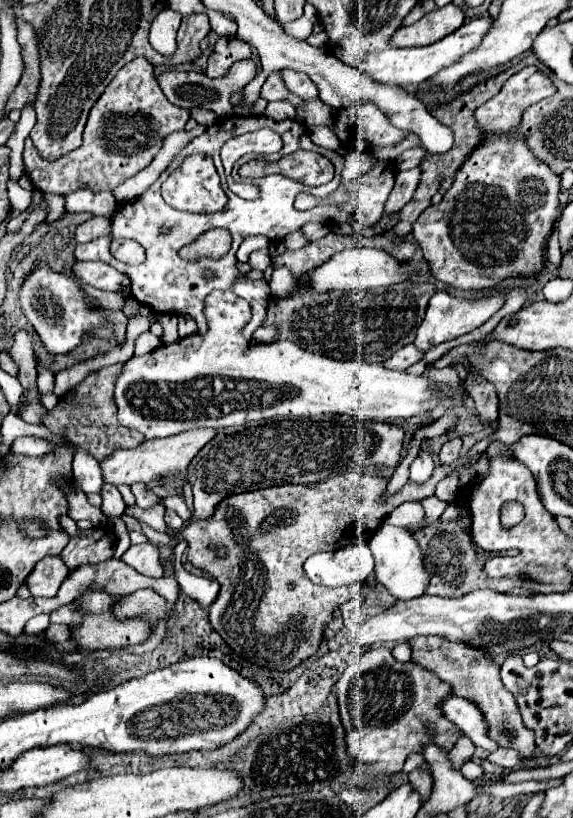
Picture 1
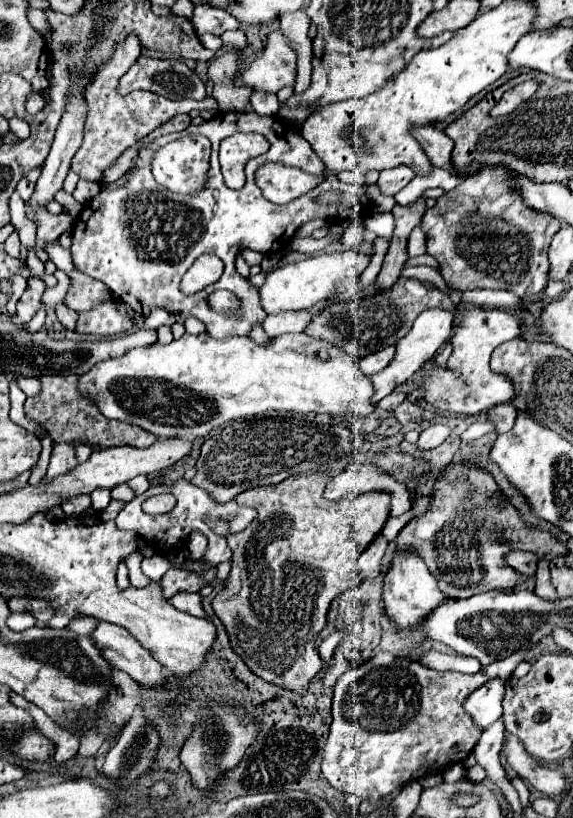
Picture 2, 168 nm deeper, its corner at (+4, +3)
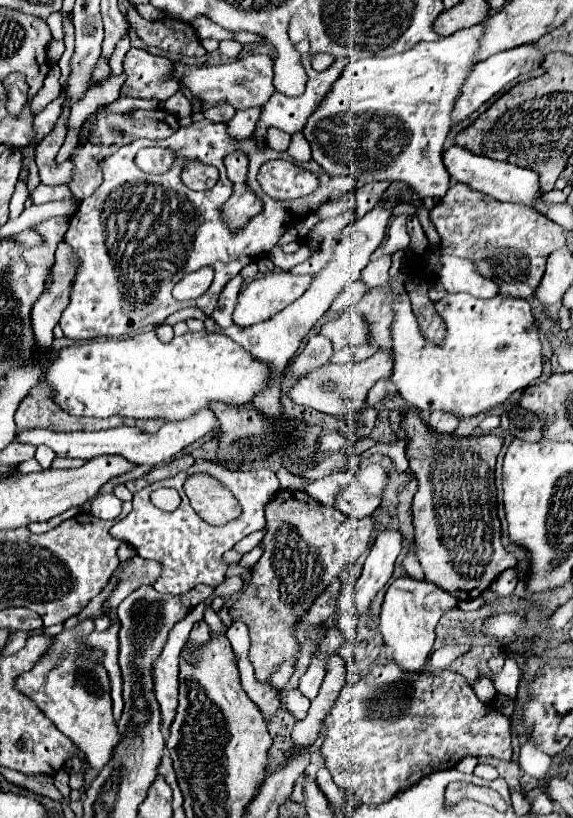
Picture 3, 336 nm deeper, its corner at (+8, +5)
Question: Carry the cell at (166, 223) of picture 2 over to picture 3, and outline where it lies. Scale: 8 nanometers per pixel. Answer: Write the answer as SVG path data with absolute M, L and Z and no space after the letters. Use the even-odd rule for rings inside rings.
M209 119L191 123L189 127L179 127L171 137L160 141L152 141L149 139L137 139L129 145L123 145L117 153L113 153L111 157L107 157L103 161L103 183L101 187L87 199L81 201L79 209L71 215L69 219L69 231L65 233L65 243L75 251L75 255L79 257L79 267L71 285L71 301L67 305L67 309L61 315L61 329L65 333L65 337L69 339L95 339L95 337L121 337L127 333L135 333L147 327L153 327L155 323L161 323L165 317L169 317L171 313L183 309L183 307L199 307L205 311L207 317L211 317L211 313L217 307L217 299L219 293L223 291L223 287L227 285L227 281L239 273L247 263L251 263L253 259L257 259L259 255L269 253L279 239L283 237L283 233L287 231L289 223L295 221L295 217L303 217L309 215L311 211L317 211L323 203L339 199L341 195L353 191L353 179L349 177L331 177L325 175L321 171L321 167L317 167L317 163L307 161L301 163L301 167L313 171L319 175L321 185L313 195L307 195L303 199L295 199L295 201L287 201L287 203L279 203L275 199L269 199L265 193L259 191L257 187L257 171L259 165L263 161L269 159L291 159L287 151L275 151L269 145L261 145L257 143L255 135L243 139L241 143L237 139L231 139L229 131L227 131L227 123L213 123ZM147 145L163 145L163 147L177 147L177 163L173 165L171 171L167 171L165 175L145 175L139 167L135 167L135 153L141 147ZM233 149L243 149L249 155L249 173L247 173L247 187L261 199L263 203L263 211L257 213L255 217L251 217L247 221L247 225L243 225L237 231L231 231L225 221L221 219L221 205L225 203L225 199L231 197L233 193L233 183L227 179L225 175L225 167L221 165L221 157L227 155L227 151ZM189 161L201 161L207 165L213 165L219 169L219 181L215 183L215 187L207 189L207 191L191 191L189 187L185 187L185 183L181 181L181 171ZM203 265L211 265L215 269L215 279L211 283L211 287L207 289L205 295L201 295L199 299L193 301L177 301L171 295L173 285L189 271L197 271Z

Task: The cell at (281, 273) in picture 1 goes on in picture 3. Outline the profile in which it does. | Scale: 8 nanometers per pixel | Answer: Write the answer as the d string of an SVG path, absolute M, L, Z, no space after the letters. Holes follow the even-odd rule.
M275 269L271 273L265 273L261 277L253 279L239 293L239 303L235 307L233 321L237 325L241 325L241 327L247 327L247 325L271 319L273 315L277 315L279 311L283 311L289 303L297 301L309 289L309 285L311 285L313 279L315 279L315 275L293 275L291 271L283 271L283 269Z

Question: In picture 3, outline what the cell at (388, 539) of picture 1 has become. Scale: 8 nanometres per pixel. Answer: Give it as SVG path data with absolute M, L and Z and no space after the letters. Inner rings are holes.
M409 575L397 577L385 593L379 623L383 641L393 651L393 661L407 671L423 671L425 661L433 651L435 625L441 619L441 615L445 615L453 607L457 607L457 599L441 587L437 587L435 583L421 581Z

